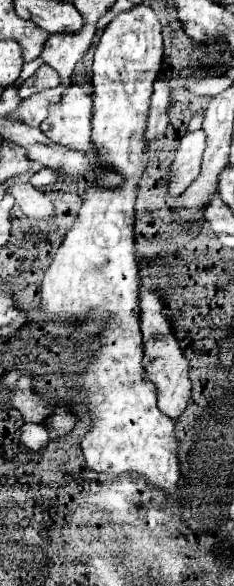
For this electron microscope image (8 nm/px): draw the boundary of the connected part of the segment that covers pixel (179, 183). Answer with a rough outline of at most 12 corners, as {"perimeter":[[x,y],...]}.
{"perimeter":[[206,133],[182,137],[168,171],[170,195],[180,195],[200,175]]}

